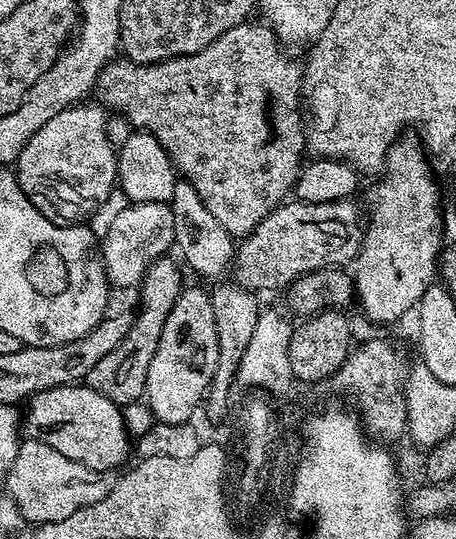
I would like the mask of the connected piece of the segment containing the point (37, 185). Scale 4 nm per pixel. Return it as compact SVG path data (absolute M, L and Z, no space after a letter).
M79 102L60 110L24 146L16 165L20 190L49 220L82 222L113 192L118 178L116 149L105 134L107 113L97 103Z

